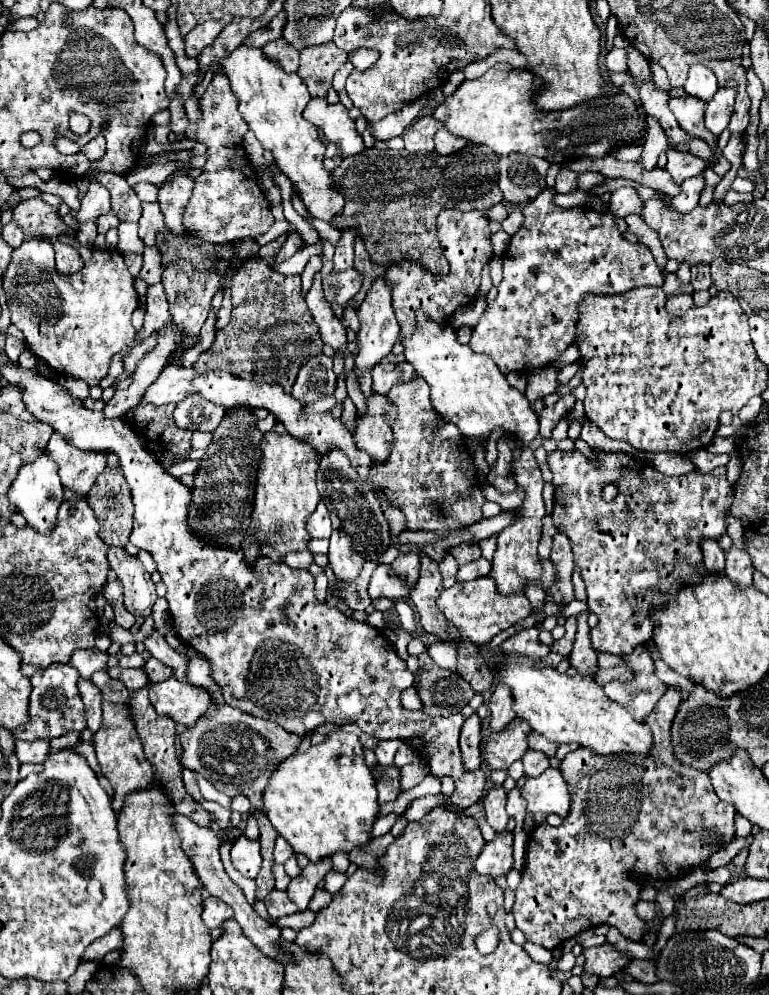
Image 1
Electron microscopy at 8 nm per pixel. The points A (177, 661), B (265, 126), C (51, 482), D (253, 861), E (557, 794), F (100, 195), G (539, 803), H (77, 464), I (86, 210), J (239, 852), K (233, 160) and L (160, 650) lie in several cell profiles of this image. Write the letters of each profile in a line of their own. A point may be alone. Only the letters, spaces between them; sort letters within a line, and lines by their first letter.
A L
B
C
D J
E G
F I
H
K

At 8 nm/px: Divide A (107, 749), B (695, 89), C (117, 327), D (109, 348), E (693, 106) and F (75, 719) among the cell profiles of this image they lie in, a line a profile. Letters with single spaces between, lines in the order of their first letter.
A
B
C D
E
F

